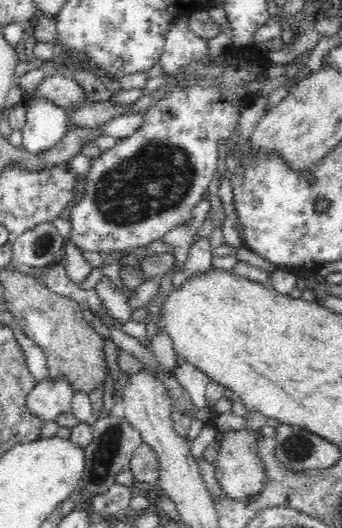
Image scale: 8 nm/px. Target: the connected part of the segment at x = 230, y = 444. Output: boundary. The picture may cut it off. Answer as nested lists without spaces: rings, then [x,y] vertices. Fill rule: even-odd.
[[[217,427],[216,442],[219,444],[219,456],[214,461],[214,472],[224,492],[237,500],[245,500],[255,496],[263,486],[266,472],[262,460],[258,457],[257,439],[262,436],[259,430],[220,431]]]

